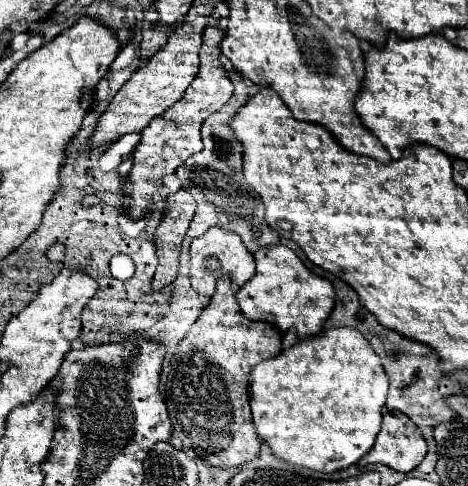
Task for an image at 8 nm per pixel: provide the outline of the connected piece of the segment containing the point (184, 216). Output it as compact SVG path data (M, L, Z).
M179 191L177 195L169 197L169 209L155 231L159 265L153 277L153 291L161 291L177 279L181 241L189 229L195 211L197 201L187 191Z

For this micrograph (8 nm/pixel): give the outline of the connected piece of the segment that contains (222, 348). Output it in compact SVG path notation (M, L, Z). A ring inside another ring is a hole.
M221 277L217 281L217 291L211 297L211 303L201 311L185 339L177 345L177 351L171 359L171 369L167 373L163 399L167 405L173 431L183 441L185 449L201 453L203 459L215 467L239 467L259 455L261 439L257 437L251 409L249 409L249 373L263 359L275 357L281 353L281 331L265 321L249 321L235 301L231 291L231 279Z

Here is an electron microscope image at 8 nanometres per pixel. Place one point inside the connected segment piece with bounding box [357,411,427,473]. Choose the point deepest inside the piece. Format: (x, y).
(400, 445)

